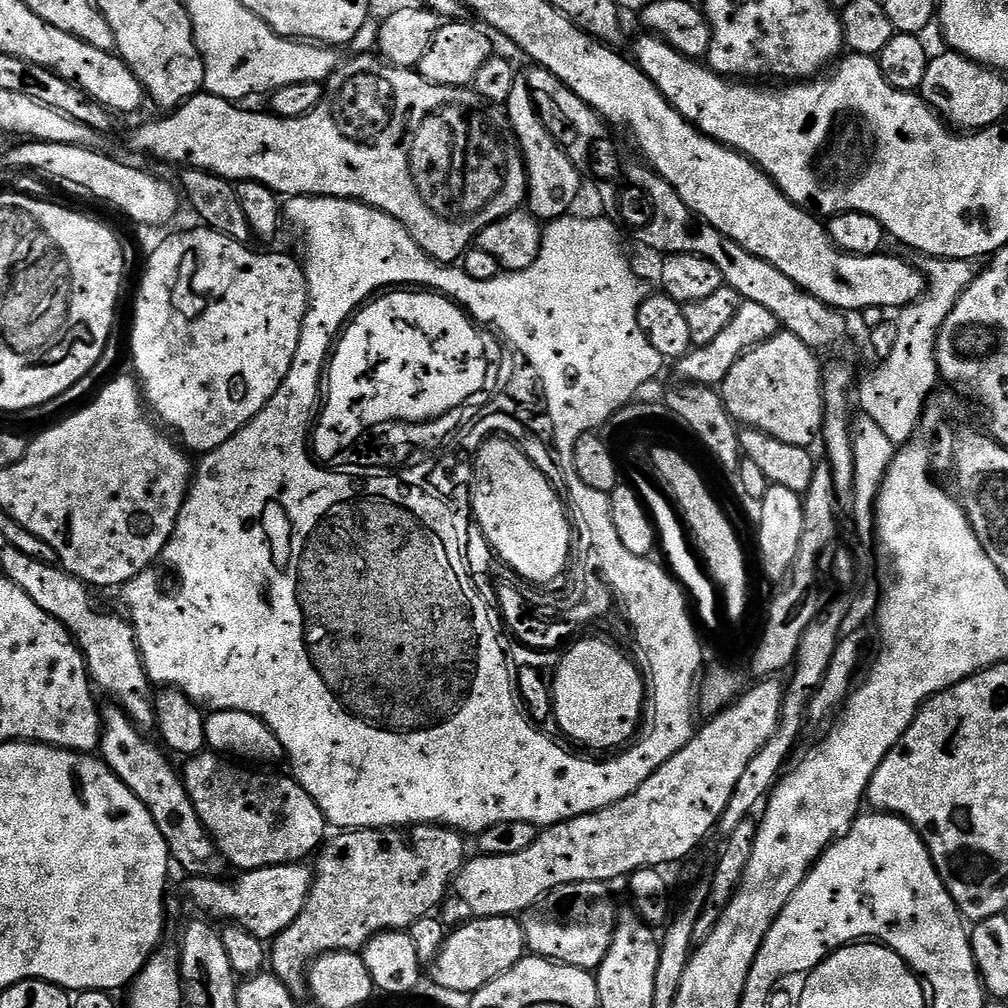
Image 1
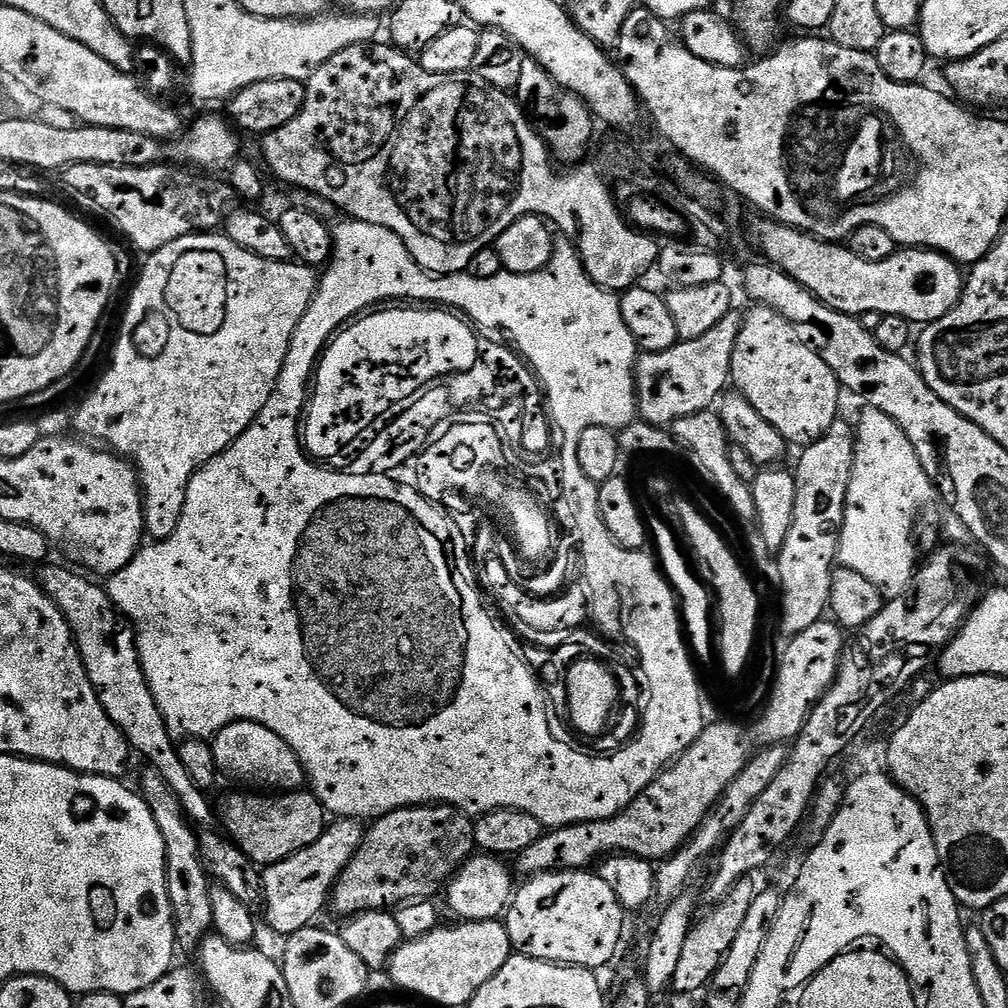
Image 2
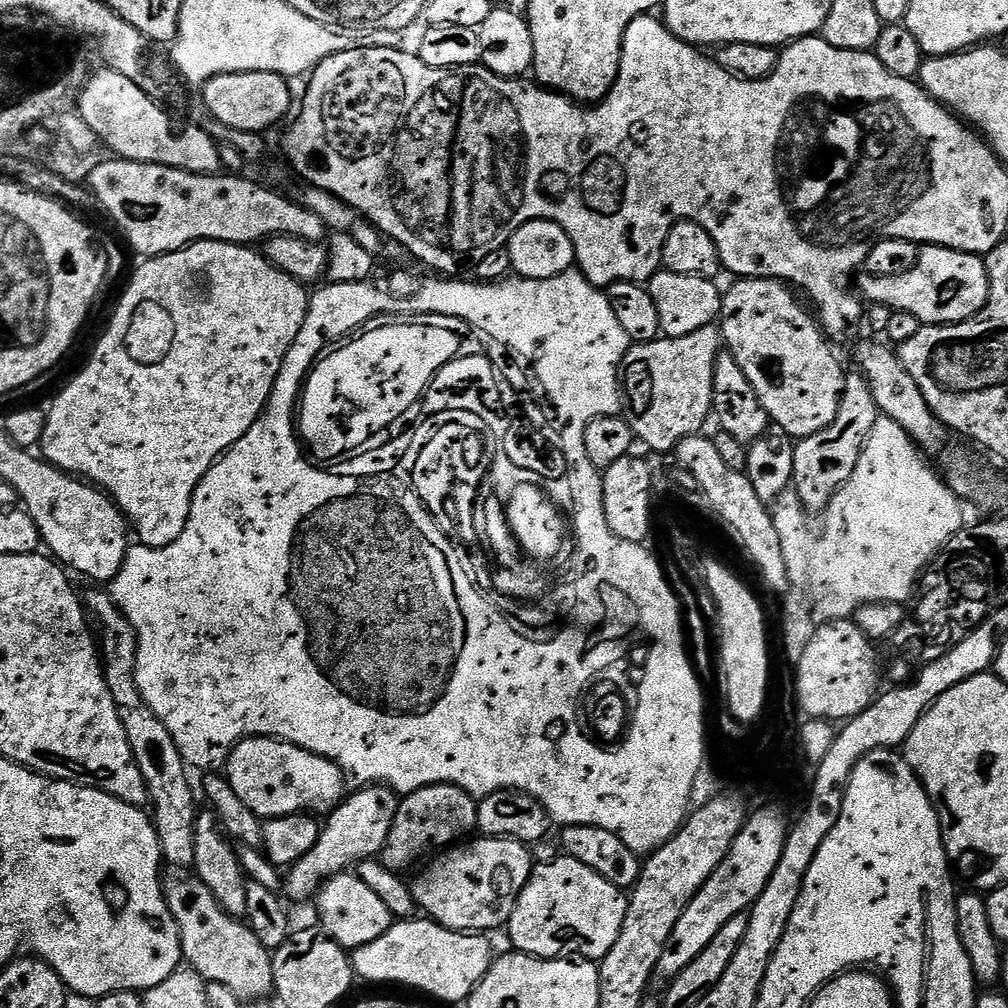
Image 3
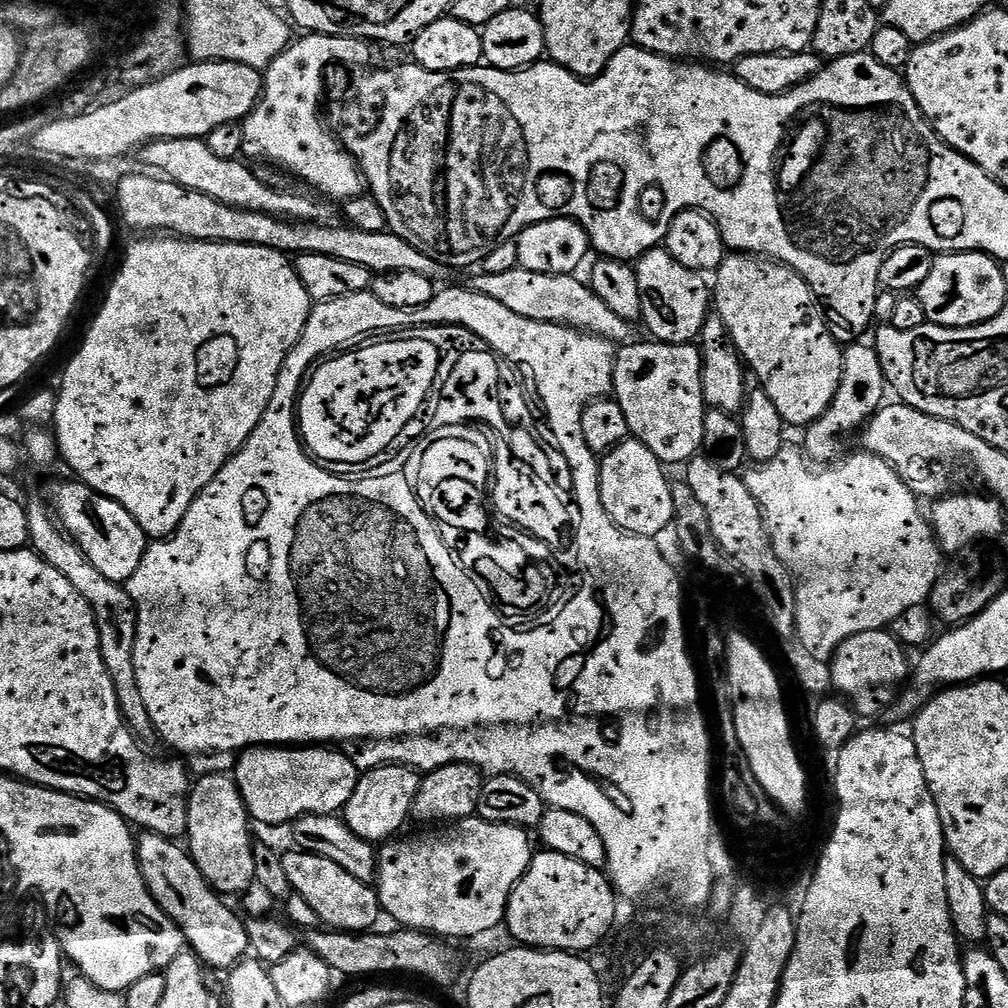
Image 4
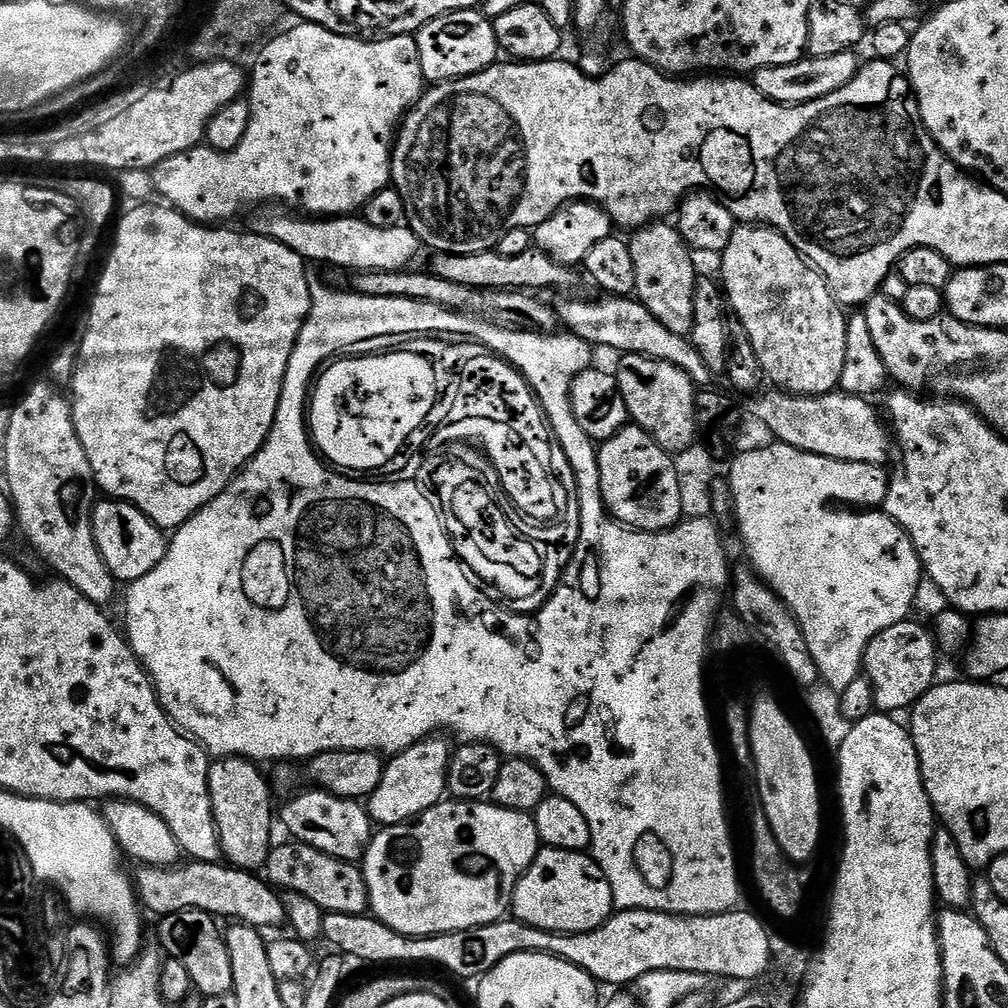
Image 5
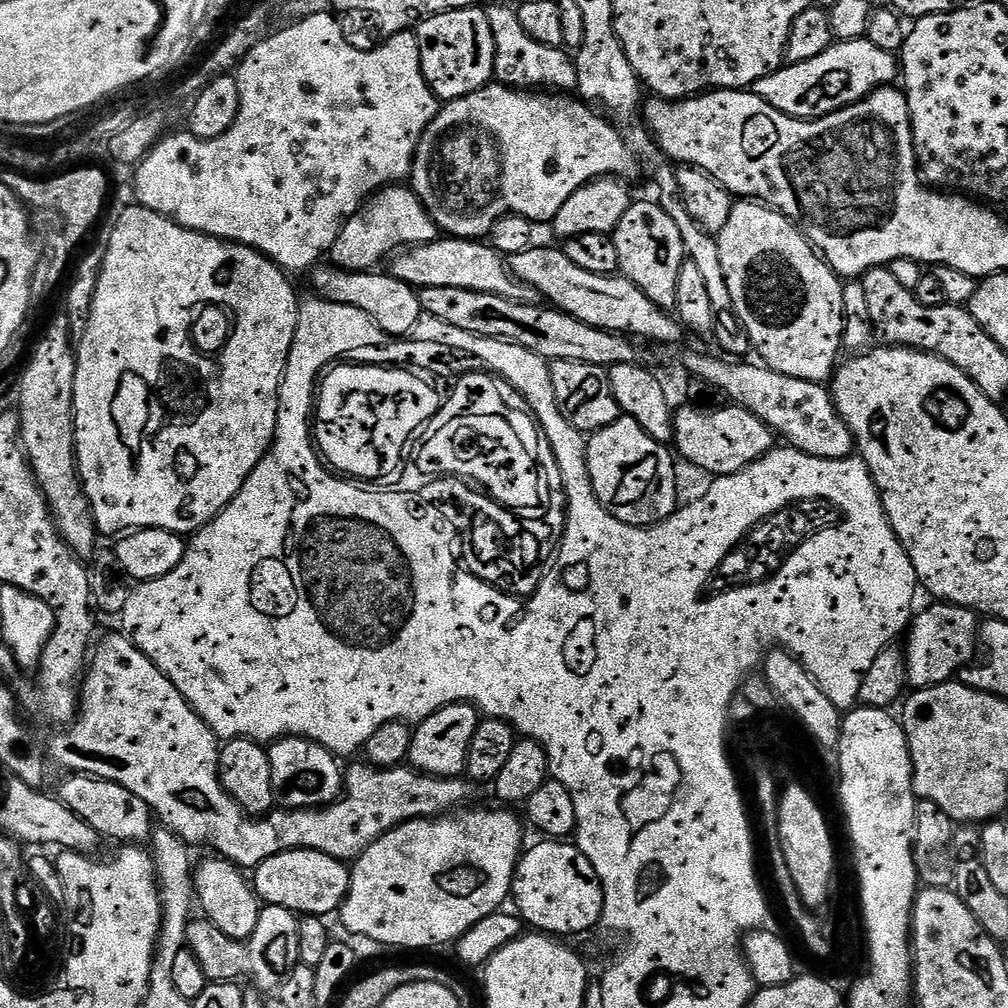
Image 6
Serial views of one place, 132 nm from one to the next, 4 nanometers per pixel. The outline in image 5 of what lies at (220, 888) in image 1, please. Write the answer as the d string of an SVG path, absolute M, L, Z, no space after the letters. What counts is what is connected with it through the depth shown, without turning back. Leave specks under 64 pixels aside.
M444 738L419 740L404 752L395 753L385 763L382 782L367 797L368 817L373 825L385 828L415 820L445 799L448 790L448 767L452 761L453 749L448 748Z

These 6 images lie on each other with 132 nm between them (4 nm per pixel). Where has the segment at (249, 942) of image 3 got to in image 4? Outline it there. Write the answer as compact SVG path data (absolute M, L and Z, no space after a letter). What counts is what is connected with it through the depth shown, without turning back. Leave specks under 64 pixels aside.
M144 832L138 840L138 855L140 869L144 871L144 885L164 914L178 925L187 947L196 954L200 963L209 969L231 970L249 955L245 921L240 921L224 905L227 903L220 893L202 878L187 847L153 832Z

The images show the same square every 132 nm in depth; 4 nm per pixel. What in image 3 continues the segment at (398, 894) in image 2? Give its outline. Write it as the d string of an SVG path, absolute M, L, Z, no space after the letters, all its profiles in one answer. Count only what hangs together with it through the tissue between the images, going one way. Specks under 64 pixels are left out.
M435 784L407 793L394 816L394 826L390 826L390 838L386 838L382 853L384 867L392 872L407 873L407 868L418 863L424 852L431 848L448 850L457 842L471 837L477 831L477 803L477 797L453 784Z

